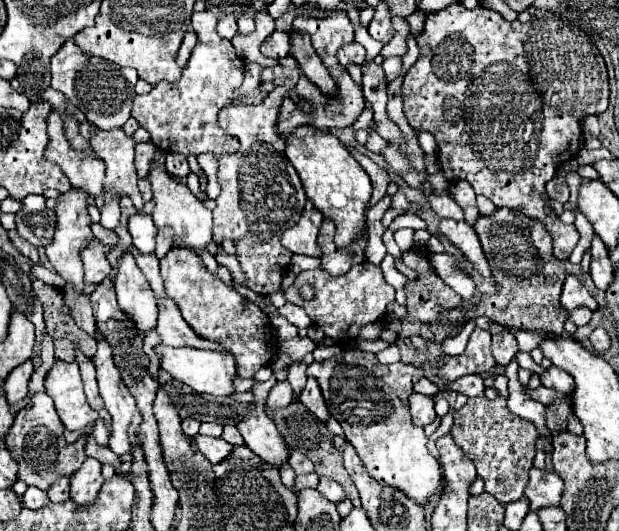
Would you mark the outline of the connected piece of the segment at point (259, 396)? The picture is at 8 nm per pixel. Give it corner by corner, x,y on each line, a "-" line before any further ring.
277,375
267,382
255,382
251,392
253,392
253,402
247,406
249,414
243,416
243,420
237,424
245,444
259,454
263,460
275,464
277,468
281,462
289,458
289,450
275,426
275,422
265,414
265,402
269,390
277,384

